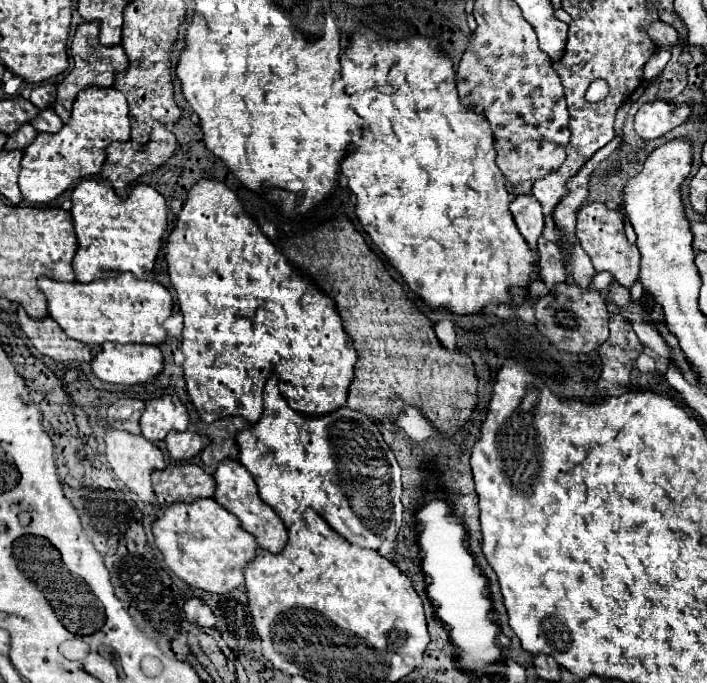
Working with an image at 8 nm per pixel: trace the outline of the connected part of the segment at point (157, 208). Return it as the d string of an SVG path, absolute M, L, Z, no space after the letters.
M89 178L73 188L71 204L79 244L73 258L77 280L91 282L99 276L99 270L133 272L137 278L143 278L153 268L163 232L167 230L167 204L153 186L137 184L127 198L119 198L111 186Z

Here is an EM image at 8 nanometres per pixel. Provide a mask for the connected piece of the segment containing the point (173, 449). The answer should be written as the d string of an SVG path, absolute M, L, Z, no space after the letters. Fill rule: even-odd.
M185 430L185 432L169 432L165 442L173 460L189 460L197 452L201 452L205 444L209 444L209 442L203 442L201 438L203 436L199 436L197 432Z

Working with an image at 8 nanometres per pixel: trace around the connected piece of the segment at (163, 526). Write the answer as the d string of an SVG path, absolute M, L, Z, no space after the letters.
M199 498L195 502L175 502L175 504L165 506L163 514L153 522L151 532L155 536L155 544L159 552L165 558L165 564L181 580L185 580L193 588L201 588L201 590L215 592L215 594L227 594L229 590L241 586L243 568L249 560L255 558L255 552L257 552L255 538L239 524L239 520L235 520L231 512L227 512L227 508L217 504L215 498Z

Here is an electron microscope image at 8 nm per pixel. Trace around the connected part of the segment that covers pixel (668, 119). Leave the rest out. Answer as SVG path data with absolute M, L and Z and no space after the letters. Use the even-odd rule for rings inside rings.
M655 100L643 104L635 114L635 132L645 142L663 136L675 126L683 124L691 112L689 104L671 104L665 100Z

